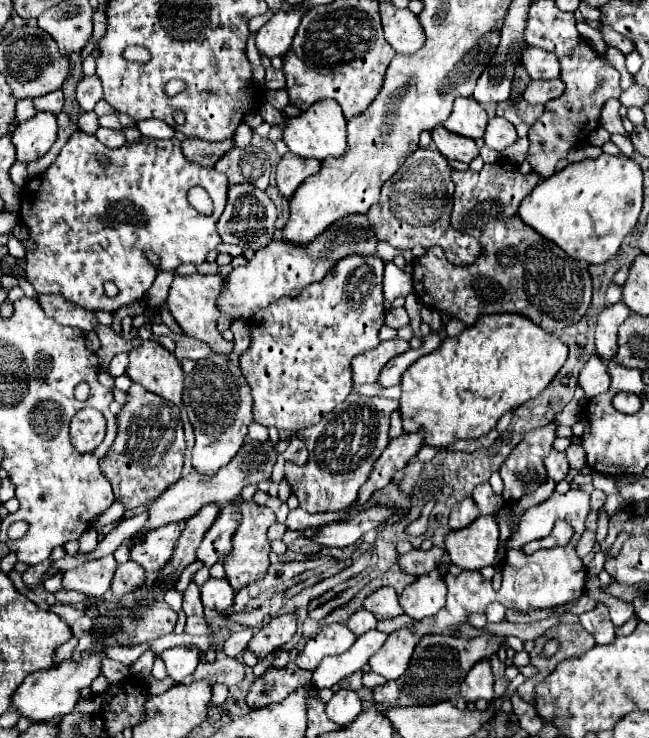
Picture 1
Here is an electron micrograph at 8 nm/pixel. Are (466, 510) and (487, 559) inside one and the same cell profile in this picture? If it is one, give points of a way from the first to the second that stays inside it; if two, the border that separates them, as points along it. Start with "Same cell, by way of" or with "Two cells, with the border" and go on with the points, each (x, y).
Two cells, with the border (451, 531), (466, 528), (466, 526), (472, 524), (472, 522), (476, 520), (476, 518), (479, 518), (481, 515)

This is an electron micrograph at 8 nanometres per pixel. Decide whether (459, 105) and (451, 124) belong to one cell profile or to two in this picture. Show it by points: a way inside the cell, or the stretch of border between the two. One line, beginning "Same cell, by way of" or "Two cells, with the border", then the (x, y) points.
Same cell, by way of (455, 119)

